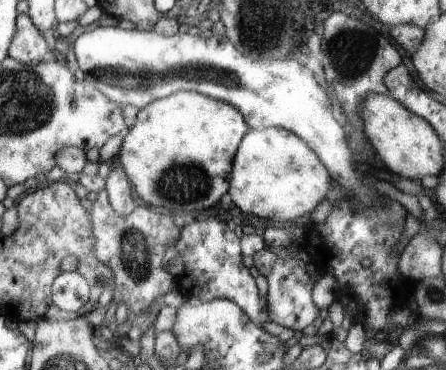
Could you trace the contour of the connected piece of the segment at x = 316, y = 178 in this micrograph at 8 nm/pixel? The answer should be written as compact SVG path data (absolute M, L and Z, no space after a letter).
M269 126L262 130L250 128L234 157L228 194L232 202L242 212L275 222L294 222L299 217L311 213L324 200L331 189L331 180L332 177L327 167L314 154L308 143L304 142L297 134L275 126Z

